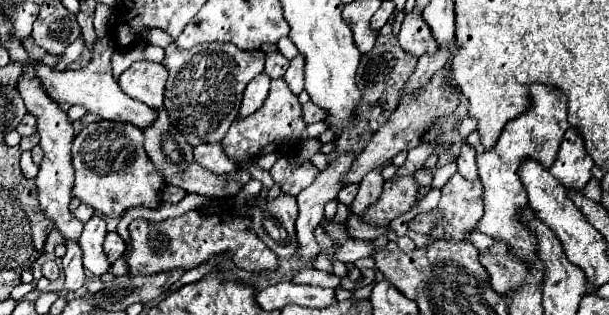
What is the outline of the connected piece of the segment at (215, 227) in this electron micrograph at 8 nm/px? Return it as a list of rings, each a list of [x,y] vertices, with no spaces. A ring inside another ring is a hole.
[[[188,211],[182,217],[166,219],[160,223],[134,219],[130,223],[130,237],[132,237],[132,249],[128,255],[130,277],[168,273],[172,269],[192,269],[226,251],[232,253],[230,259],[240,269],[256,271],[256,273],[278,269],[278,257],[258,239],[250,219],[234,217],[228,213],[204,215],[200,211]]]

